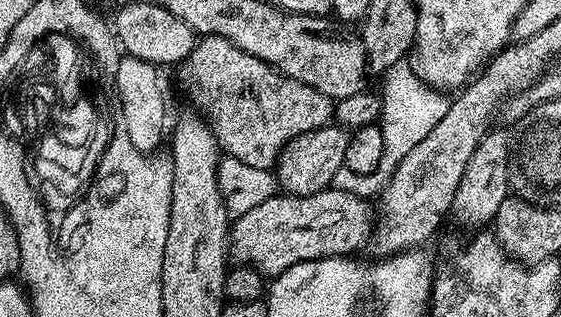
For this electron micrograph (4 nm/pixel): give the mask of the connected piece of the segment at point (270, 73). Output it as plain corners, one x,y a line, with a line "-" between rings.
202,36
182,61
177,72
183,90
194,99
193,107
202,108
198,110
214,132
219,149
225,155
244,162
244,166
273,169
283,150
297,136
326,127
331,123
334,114
335,105
324,94
320,94
320,90
304,86
304,82
296,82
282,75
271,64
265,64
260,58
240,50
231,40
223,36

